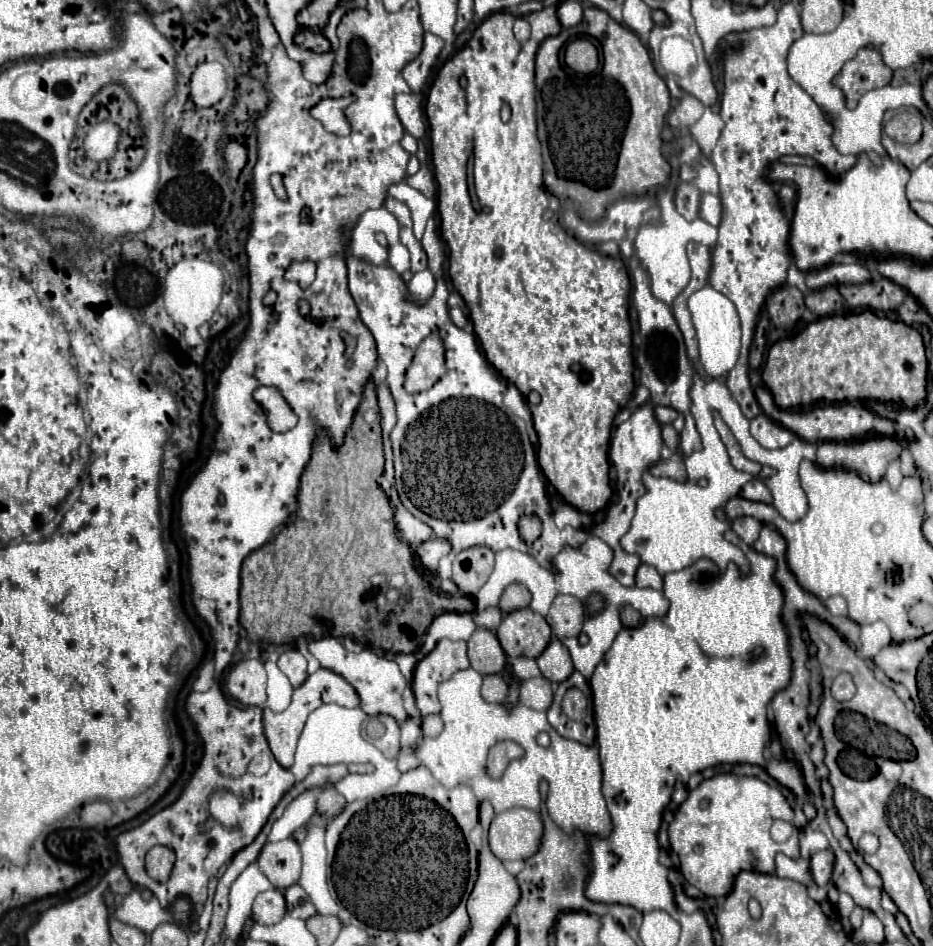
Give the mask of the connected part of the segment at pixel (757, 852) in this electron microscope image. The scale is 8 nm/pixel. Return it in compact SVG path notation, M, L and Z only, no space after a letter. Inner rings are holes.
M726 773L704 779L696 789L688 791L688 799L678 807L668 827L670 847L680 859L684 879L706 897L724 897L730 893L734 877L744 869L774 873L776 853L798 857L798 833L784 843L776 843L770 837L770 827L776 819L792 823L794 813L784 795L758 777ZM702 799L710 801L706 809L700 807Z

